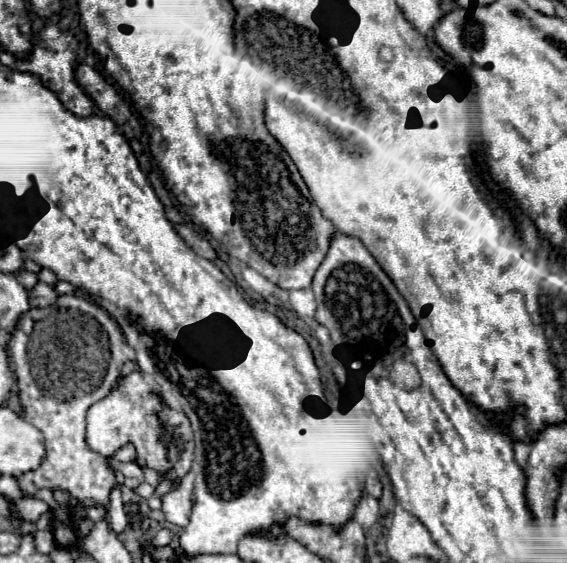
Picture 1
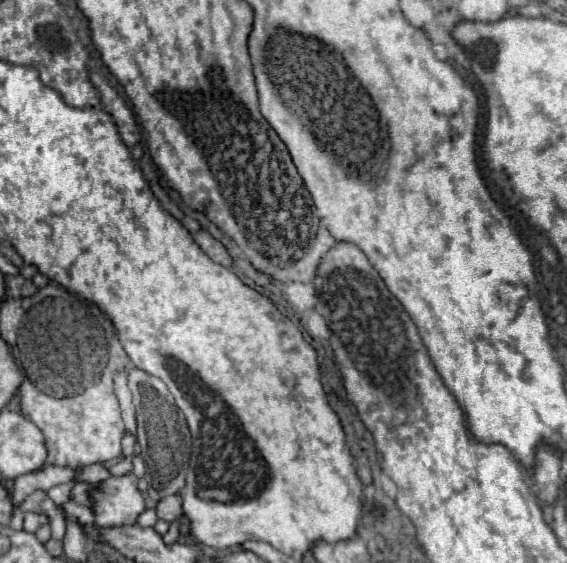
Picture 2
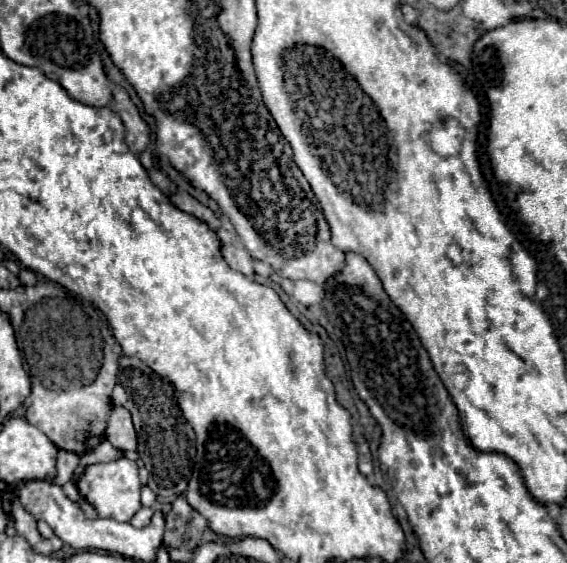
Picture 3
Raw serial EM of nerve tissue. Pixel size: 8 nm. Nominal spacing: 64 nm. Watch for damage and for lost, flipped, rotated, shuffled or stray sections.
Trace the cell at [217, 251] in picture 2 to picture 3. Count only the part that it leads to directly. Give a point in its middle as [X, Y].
[238, 258]

